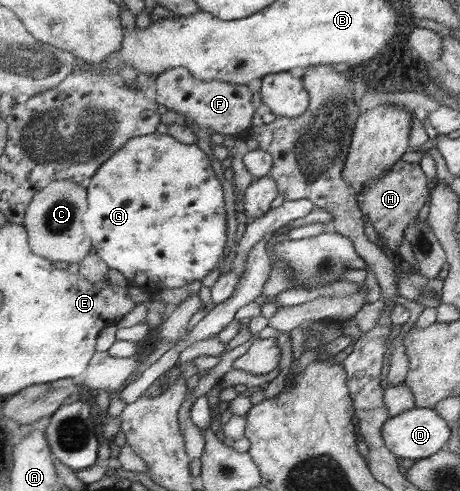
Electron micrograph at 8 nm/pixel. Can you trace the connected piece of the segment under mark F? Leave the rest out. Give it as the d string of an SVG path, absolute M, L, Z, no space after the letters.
M183 67L173 68L160 74L156 80L156 101L162 109L171 109L187 117L187 124L196 125L201 131L223 134L226 137L234 136L253 128L253 114L256 108L253 106L253 90L243 85L233 85L227 82L213 80L204 82L192 76L192 73Z

